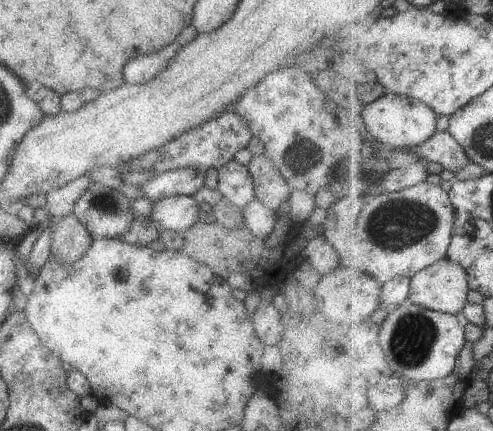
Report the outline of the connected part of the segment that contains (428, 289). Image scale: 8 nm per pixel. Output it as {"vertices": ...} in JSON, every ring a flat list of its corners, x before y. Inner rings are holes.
{"vertices":[[446,258,416,274,411,282,408,304,458,314,469,303,470,289,468,269]]}

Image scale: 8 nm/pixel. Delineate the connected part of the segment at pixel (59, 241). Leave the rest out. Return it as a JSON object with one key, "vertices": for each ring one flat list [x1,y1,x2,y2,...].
{"vertices":[[72,212,63,217,51,217,53,232,51,257,54,262,69,265,79,261,93,243,94,237]]}

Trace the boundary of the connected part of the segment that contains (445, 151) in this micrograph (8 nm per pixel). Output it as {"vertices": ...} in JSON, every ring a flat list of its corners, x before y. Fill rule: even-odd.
{"vertices":[[438,131,427,143,417,147,406,148,407,151,418,153,426,162,436,162,446,169,462,170,472,163,466,149,448,131]]}

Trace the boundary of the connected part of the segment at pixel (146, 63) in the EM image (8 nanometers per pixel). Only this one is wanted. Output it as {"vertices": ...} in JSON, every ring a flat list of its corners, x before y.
{"vertices":[[169,44,160,49,160,52,152,51,150,56,138,56,130,60,124,66,123,79,130,84,144,84,152,80,160,69,163,69,168,61,180,50,176,44]]}

